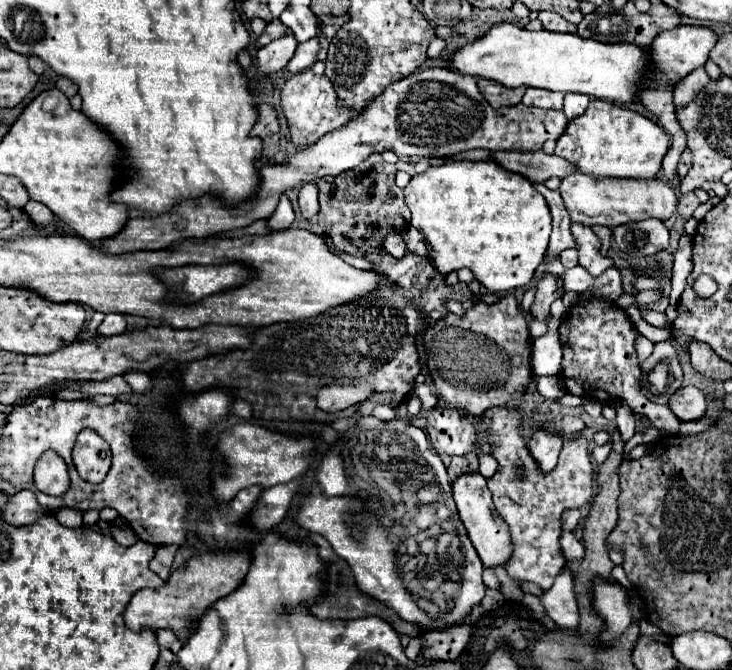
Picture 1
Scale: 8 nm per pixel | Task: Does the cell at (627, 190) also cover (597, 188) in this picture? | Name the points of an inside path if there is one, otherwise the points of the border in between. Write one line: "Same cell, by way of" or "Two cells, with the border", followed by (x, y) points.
Same cell, by way of (612, 191)

